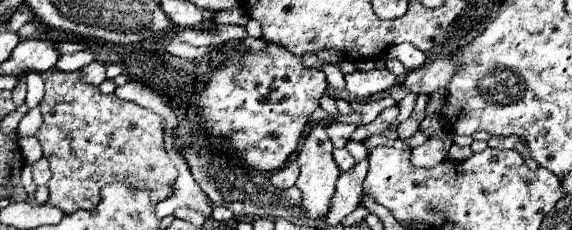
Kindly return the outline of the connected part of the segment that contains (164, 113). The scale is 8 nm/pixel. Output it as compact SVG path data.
M129 81L121 87L115 89L115 95L117 97L123 97L123 99L129 99L141 107L147 107L151 109L153 113L161 115L163 121L165 121L165 147L167 147L167 153L173 153L173 147L175 147L175 109L169 105L169 101L165 97L161 97L157 91L153 91L151 87L143 85L143 83L135 83L135 81Z

